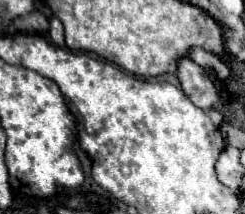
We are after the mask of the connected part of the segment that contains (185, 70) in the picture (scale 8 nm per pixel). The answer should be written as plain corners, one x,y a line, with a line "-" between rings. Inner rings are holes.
177,60
177,78
183,86
183,92
195,106
207,110
219,102
219,88
215,80
209,76
207,70
197,66
193,60

